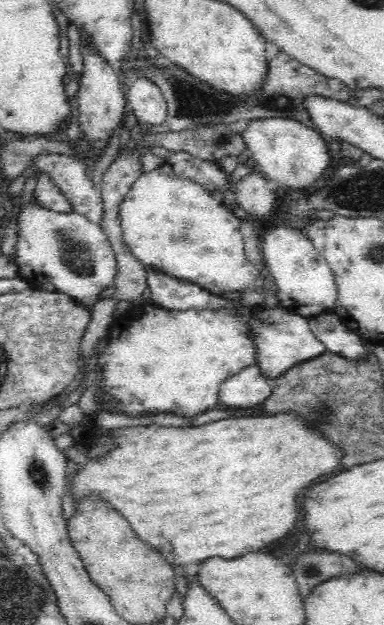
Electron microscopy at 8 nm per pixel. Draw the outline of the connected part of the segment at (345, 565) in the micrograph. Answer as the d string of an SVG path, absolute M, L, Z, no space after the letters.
M303 555L295 557L297 565L293 567L293 575L299 583L299 597L303 604L309 593L321 585L323 581L343 577L343 575L357 575L365 571L354 559L347 559L345 555Z

